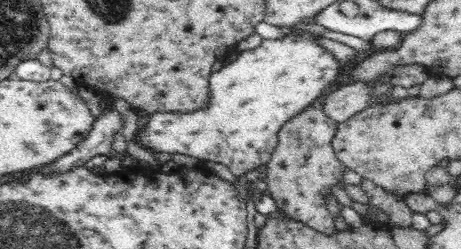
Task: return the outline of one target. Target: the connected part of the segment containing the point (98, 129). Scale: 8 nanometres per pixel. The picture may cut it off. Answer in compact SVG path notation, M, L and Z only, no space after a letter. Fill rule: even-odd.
M118 111L104 113L97 119L88 135L76 144L76 147L56 161L42 167L42 173L56 173L56 171L70 171L72 167L84 165L95 155L107 155L111 150L114 135L121 131L122 117Z

